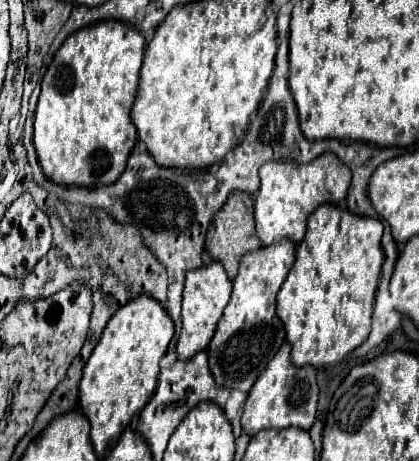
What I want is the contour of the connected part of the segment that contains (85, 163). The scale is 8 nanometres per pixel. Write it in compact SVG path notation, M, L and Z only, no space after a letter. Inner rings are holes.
M106 19L72 33L54 55L44 79L34 115L34 147L44 175L62 187L102 187L114 183L136 145L136 127L130 119L138 73L144 57L144 37L122 21Z

